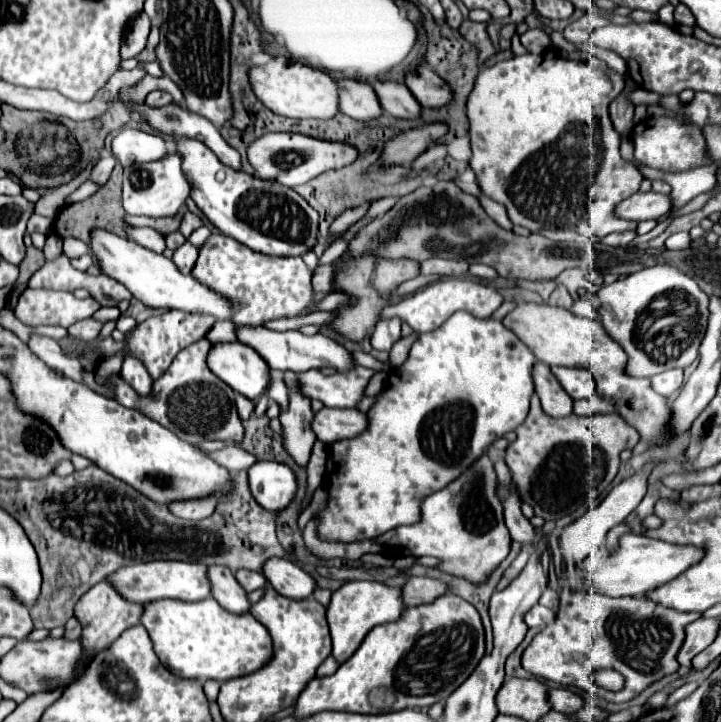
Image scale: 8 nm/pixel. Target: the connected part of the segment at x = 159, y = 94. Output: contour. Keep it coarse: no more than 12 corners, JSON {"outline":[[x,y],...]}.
{"outline":[[169,92],[147,94],[147,106],[161,108],[173,102]]}

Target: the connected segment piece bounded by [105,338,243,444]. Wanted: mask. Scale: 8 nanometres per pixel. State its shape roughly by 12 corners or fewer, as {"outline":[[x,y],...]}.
{"outline":[[203,338],[139,398],[119,374],[115,402],[185,442],[239,444],[235,392],[205,362]]}

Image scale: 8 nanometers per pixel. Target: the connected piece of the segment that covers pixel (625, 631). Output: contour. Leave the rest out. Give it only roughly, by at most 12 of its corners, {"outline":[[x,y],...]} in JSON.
{"outline":[[559,594],[523,668],[593,696],[621,670],[627,702],[679,670],[701,614],[647,596]]}

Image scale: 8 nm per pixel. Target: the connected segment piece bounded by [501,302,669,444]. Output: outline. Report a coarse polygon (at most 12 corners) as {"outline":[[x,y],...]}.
{"outline":[[517,304],[501,320],[537,360],[591,370],[643,440],[667,444],[669,406],[601,324]]}

